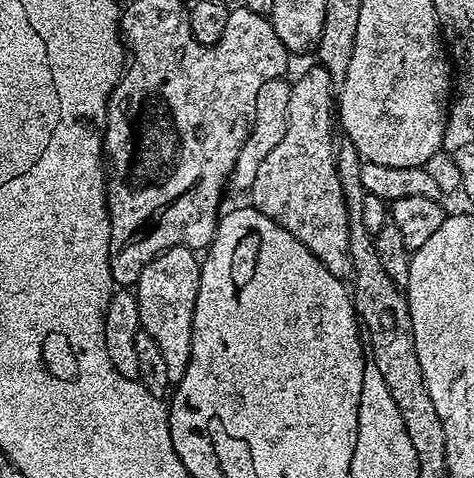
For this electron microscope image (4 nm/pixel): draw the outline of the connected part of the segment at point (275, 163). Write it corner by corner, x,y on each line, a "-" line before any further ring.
319,63
313,64
308,77
302,78
301,81
291,82
288,114
284,117
286,136
274,146
274,151
270,151
270,155
266,155
266,159
262,159
262,167
258,167
258,176
255,177
250,190
250,196
252,196
250,205
251,208
262,211
262,215
274,219
274,223
286,227
286,231
290,231
290,235
294,235
298,243
305,245
322,262
326,271
330,271
330,275
348,279
352,276
350,227
346,203
342,195
342,183
338,179
336,170
337,142
332,141
334,82
331,75

